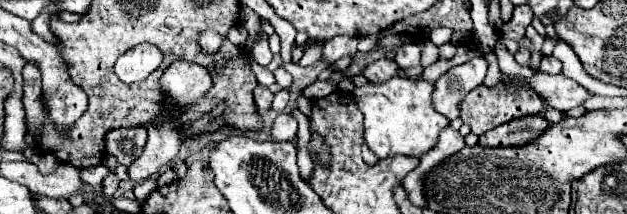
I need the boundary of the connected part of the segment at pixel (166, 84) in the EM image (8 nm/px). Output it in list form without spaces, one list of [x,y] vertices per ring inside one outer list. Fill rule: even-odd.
[[[173,62],[163,72],[161,86],[173,104],[189,106],[197,102],[209,90],[209,86],[213,86],[213,82],[211,74],[203,66],[193,62]]]

